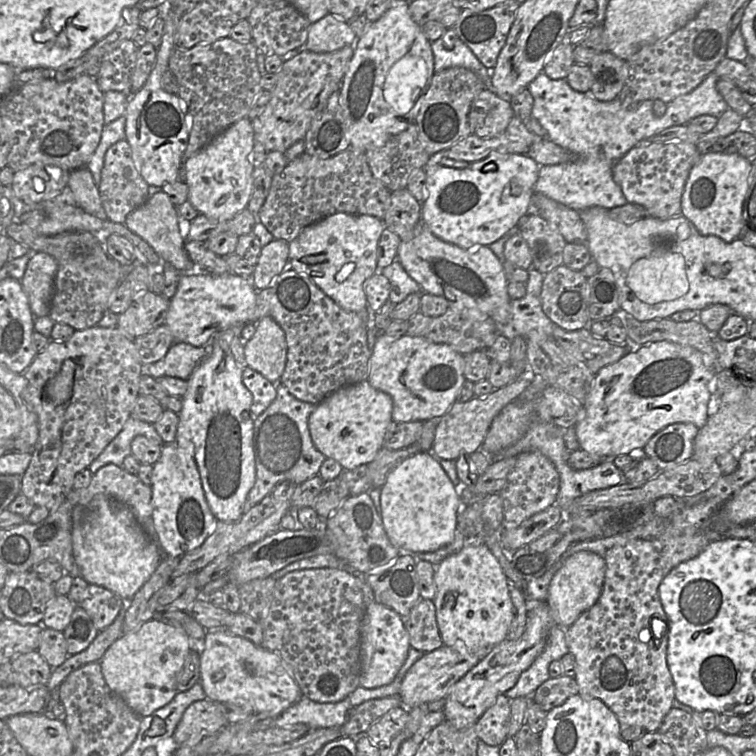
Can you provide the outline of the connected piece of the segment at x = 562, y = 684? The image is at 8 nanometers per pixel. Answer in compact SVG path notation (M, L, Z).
M562 675L556 678L550 677L536 689L531 698L542 710L548 712L576 694L579 694L576 680Z

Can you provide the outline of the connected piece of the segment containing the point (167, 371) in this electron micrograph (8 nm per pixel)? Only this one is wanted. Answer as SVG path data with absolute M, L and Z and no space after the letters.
M174 342L164 358L151 364L142 365L141 373L153 378L170 376L188 380L207 354L208 347L195 347L183 342Z

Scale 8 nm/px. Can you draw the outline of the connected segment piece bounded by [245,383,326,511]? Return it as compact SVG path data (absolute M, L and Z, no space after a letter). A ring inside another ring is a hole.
M276 383L276 392L274 401L254 419L256 480L248 493L245 511L258 504L279 483L291 481L300 485L319 474L326 459L315 447L308 427L308 418L316 405L298 400L281 383Z

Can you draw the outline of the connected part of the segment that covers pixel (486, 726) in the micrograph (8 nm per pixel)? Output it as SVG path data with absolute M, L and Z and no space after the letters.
M506 694L496 698L495 703L489 707L475 723L478 737L490 746L501 746L507 738L511 700Z

